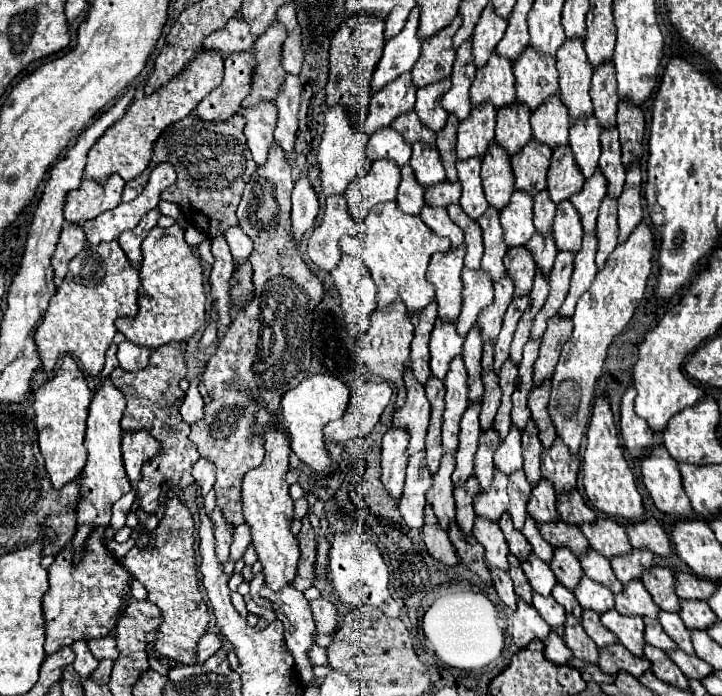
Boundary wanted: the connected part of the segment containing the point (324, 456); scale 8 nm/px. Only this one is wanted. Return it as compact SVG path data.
M333 375L305 377L305 381L301 381L295 389L283 395L281 415L285 421L287 433L291 437L291 449L311 469L325 471L331 465L331 457L323 441L323 427L333 419L341 419L347 409L347 403L349 403L349 389L343 381L339 381Z

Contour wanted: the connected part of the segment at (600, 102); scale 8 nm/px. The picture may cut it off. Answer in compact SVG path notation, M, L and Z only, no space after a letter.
M607 61L593 71L593 83L591 83L591 99L595 117L599 119L601 127L615 127L615 115L617 115L617 81L615 81L615 69L613 63Z

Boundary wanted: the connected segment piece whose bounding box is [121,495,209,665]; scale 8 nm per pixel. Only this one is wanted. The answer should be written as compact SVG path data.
M171 495L165 507L165 515L157 525L157 529L143 533L141 539L137 539L135 547L127 551L121 559L121 565L145 585L145 589L149 591L149 601L153 601L163 613L163 623L159 627L155 653L183 665L195 665L197 643L209 625L207 601L203 597L197 577L193 535L195 535L195 523L191 511L175 495Z

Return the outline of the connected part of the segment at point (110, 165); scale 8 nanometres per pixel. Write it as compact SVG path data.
M203 49L203 53L199 53L197 61L193 61L193 65L185 69L185 73L179 73L175 81L169 81L169 85L161 87L157 93L143 97L141 101L135 101L127 109L125 117L99 137L99 141L89 151L85 175L97 181L99 185L103 185L113 173L121 175L125 183L137 179L149 167L155 141L159 139L163 129L189 115L197 103L201 103L215 87L221 85L221 79L223 79L223 57L215 51Z

